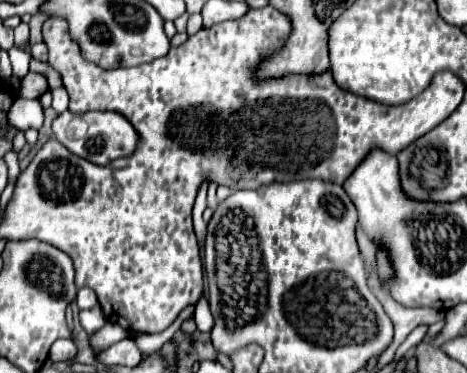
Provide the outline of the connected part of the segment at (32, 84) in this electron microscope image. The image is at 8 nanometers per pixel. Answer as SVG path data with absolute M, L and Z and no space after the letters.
M29 73L23 81L23 89L21 89L21 97L27 99L35 99L37 95L41 95L47 89L47 79L41 77L39 73Z

